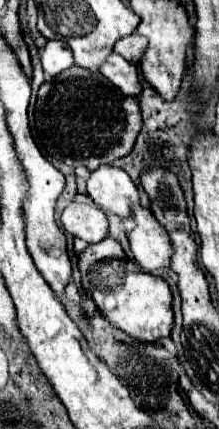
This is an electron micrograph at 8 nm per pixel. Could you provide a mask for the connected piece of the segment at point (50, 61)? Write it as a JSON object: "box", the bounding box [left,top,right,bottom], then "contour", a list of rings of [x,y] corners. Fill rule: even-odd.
{"box":[42,39,74,77],"contour":[[[52,39],[46,43],[44,51],[42,51],[42,67],[48,75],[56,77],[58,73],[66,71],[68,67],[74,65],[74,59],[72,59],[72,49],[66,41],[60,41],[60,39]]]}

